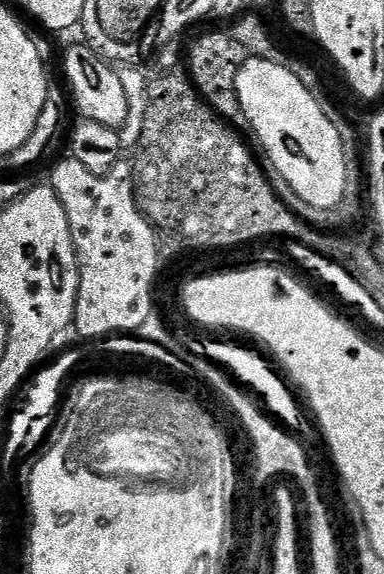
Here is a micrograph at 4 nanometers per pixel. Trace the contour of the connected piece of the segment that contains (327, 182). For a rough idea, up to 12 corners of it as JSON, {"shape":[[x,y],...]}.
{"shape":[[284,67],[236,75],[246,124],[311,210],[346,197],[336,127]]}

